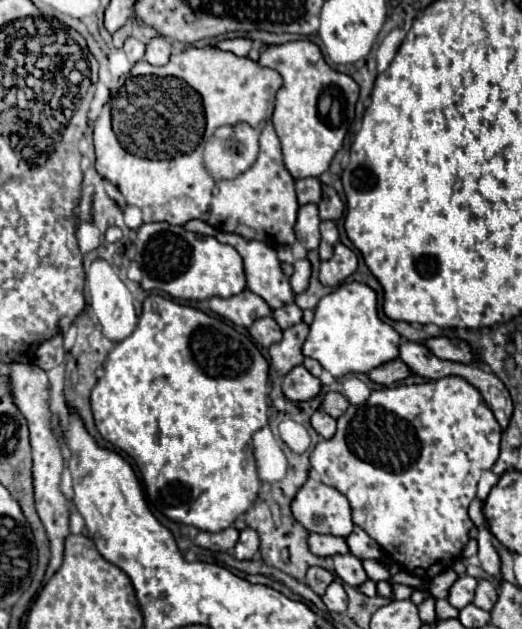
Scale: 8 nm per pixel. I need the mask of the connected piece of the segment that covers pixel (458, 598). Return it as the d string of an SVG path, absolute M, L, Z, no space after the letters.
M461 576L457 578L457 582L451 586L451 594L449 594L449 602L461 610L467 604L473 602L475 596L475 588L477 588L477 580L473 576Z

